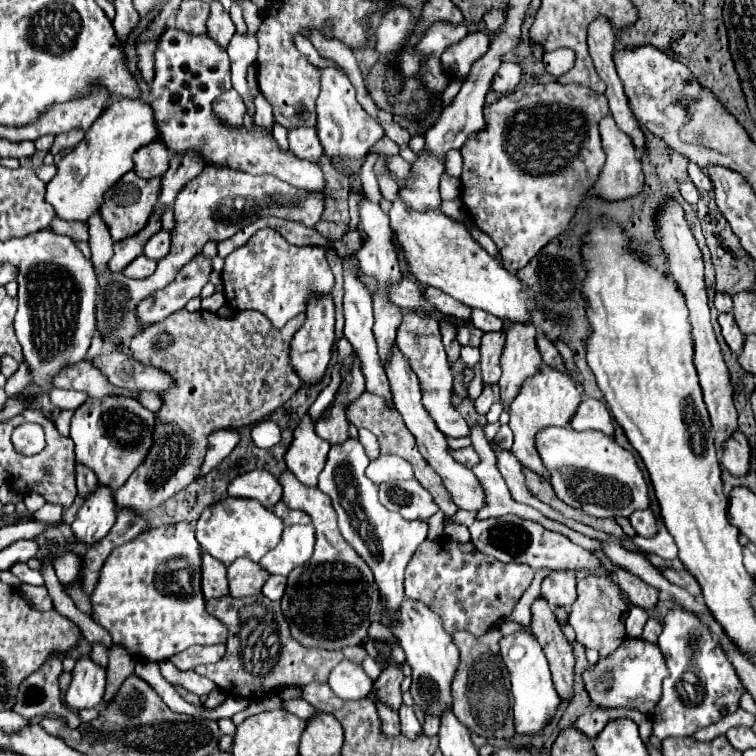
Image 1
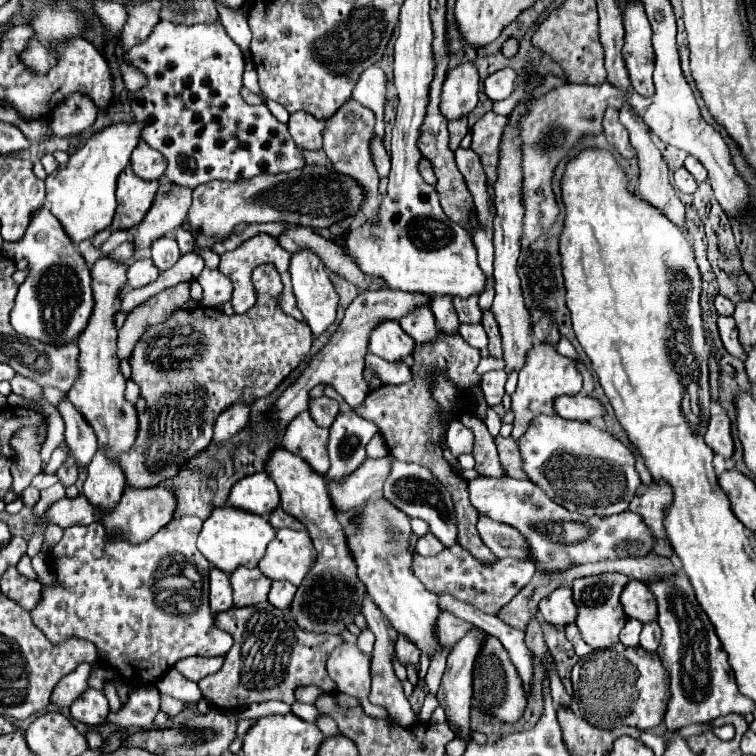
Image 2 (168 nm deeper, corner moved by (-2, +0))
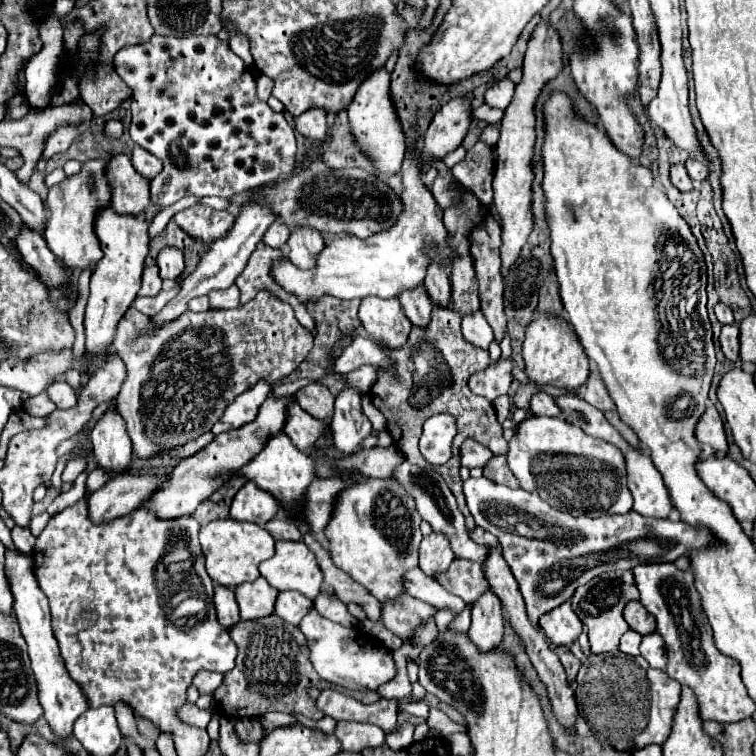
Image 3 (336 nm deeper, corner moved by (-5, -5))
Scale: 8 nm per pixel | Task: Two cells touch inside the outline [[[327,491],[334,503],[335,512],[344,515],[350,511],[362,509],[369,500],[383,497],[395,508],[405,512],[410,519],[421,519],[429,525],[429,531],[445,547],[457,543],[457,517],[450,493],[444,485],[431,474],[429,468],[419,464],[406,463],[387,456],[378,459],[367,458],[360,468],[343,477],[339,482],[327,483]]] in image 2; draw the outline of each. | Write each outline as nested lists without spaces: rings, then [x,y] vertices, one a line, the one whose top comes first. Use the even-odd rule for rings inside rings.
[[[393,456],[367,458],[360,468],[339,482],[327,483],[327,491],[334,503],[335,512],[344,515],[362,509],[369,500],[383,497],[383,487],[390,475]]]
[[[393,459],[390,475],[387,476],[383,487],[383,498],[401,512],[405,512],[410,519],[421,519],[428,523],[429,531],[445,547],[456,545],[457,517],[455,517],[453,501],[448,490],[435,479],[429,468]]]

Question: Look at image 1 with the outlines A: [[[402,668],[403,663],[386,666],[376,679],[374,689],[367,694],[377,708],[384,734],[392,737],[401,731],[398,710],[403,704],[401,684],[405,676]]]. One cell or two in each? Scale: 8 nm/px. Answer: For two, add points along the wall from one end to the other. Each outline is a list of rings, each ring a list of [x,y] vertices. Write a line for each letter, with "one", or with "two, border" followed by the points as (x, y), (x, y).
A: two, border (374, 688), (378, 698), (397, 711)

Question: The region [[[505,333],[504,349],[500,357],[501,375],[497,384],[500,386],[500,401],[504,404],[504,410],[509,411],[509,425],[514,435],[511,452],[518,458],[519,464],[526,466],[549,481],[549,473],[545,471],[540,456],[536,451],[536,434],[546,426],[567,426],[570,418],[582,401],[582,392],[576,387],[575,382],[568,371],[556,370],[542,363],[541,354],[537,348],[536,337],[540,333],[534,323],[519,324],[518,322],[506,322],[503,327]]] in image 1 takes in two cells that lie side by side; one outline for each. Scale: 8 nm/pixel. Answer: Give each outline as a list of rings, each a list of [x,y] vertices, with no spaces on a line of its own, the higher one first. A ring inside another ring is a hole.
[[[509,321],[503,327],[503,332],[505,343],[500,357],[501,375],[497,384],[501,391],[500,401],[505,406],[504,410],[509,411],[510,404],[520,392],[521,384],[540,369],[542,359],[536,344],[540,331],[534,323]]]
[[[541,363],[540,369],[534,376],[528,377],[521,384],[520,392],[510,404],[509,425],[514,435],[511,452],[518,458],[519,464],[526,466],[549,481],[549,473],[545,471],[540,456],[536,451],[536,434],[546,426],[567,426],[570,418],[582,401],[582,392],[576,387],[568,371],[556,370],[547,364]]]

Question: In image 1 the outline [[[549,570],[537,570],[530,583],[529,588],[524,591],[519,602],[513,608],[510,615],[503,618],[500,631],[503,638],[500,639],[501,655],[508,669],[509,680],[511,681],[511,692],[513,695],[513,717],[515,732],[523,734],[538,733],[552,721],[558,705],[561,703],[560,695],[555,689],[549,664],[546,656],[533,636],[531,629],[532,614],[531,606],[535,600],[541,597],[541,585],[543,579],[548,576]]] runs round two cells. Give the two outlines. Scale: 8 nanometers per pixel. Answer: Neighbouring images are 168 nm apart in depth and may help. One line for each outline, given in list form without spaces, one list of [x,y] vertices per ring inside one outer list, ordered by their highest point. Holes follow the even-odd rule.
[[[537,570],[535,576],[530,583],[529,588],[524,591],[519,602],[513,608],[513,612],[510,615],[506,615],[503,618],[503,624],[500,625],[500,631],[503,636],[509,636],[518,631],[526,631],[526,633],[533,633],[531,629],[532,614],[531,606],[535,600],[541,597],[541,585],[543,579],[548,576],[549,570]]]
[[[518,631],[500,639],[501,655],[508,669],[513,695],[513,717],[515,732],[523,734],[538,733],[552,721],[560,695],[555,689],[546,656],[537,643],[533,633]]]

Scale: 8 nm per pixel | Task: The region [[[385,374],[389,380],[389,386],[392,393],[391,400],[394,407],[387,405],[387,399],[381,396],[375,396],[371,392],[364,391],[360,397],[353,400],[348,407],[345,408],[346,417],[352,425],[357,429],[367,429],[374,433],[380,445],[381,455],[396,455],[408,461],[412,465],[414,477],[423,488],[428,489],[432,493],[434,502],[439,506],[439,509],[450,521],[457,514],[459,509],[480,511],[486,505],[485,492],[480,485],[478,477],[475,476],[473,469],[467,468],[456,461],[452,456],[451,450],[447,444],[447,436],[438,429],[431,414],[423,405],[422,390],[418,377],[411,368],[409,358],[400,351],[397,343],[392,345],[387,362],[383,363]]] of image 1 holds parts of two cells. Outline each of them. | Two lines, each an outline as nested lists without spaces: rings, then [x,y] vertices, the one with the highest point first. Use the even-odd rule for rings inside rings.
[[[397,343],[392,345],[387,362],[383,363],[383,366],[389,380],[392,393],[391,400],[394,407],[402,415],[408,430],[412,431],[420,454],[425,458],[426,463],[442,477],[443,484],[452,495],[452,501],[455,501],[458,509],[480,511],[486,505],[485,492],[482,485],[480,485],[473,469],[463,466],[452,456],[447,444],[447,436],[438,429],[433,417],[424,408],[418,377],[411,368],[409,358],[403,354],[403,351],[399,350]]]
[[[364,391],[360,397],[357,397],[356,400],[348,404],[345,411],[349,422],[356,426],[357,429],[367,429],[375,434],[380,445],[381,455],[400,456],[400,458],[404,458],[404,460],[412,465],[414,477],[420,484],[423,484],[423,488],[428,489],[428,492],[432,493],[434,502],[436,502],[436,505],[445,514],[447,517],[446,520],[450,521],[455,517],[459,509],[455,501],[452,501],[452,495],[444,486],[442,477],[426,463],[425,458],[420,454],[412,431],[408,430],[400,412],[395,407],[387,405],[387,399]]]

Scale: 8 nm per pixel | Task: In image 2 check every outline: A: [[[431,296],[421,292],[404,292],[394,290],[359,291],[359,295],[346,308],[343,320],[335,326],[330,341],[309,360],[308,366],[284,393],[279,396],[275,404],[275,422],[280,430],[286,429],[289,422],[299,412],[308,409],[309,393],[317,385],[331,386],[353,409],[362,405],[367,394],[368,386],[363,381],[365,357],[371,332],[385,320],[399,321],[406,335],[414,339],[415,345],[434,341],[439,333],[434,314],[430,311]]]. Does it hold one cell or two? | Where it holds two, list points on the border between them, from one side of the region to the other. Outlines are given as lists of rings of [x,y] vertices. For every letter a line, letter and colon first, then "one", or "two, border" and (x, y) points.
A: two, border (429, 307), (421, 306), (411, 309), (399, 321)

